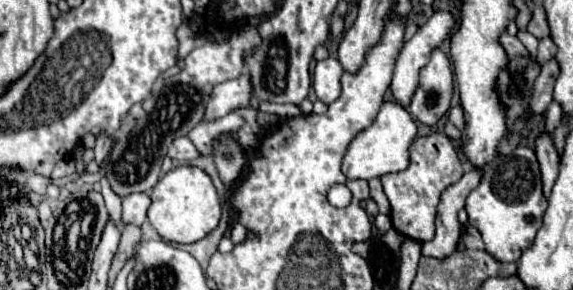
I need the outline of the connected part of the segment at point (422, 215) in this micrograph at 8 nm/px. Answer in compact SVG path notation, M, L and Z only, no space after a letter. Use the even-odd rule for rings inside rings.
M430 134L416 138L410 146L410 166L396 174L384 174L382 186L390 200L392 212L390 220L394 230L398 230L402 236L408 236L418 242L428 242L434 238L434 218L440 194L446 186L460 180L464 174L460 158L456 154L456 148L452 146L450 138L444 134Z

